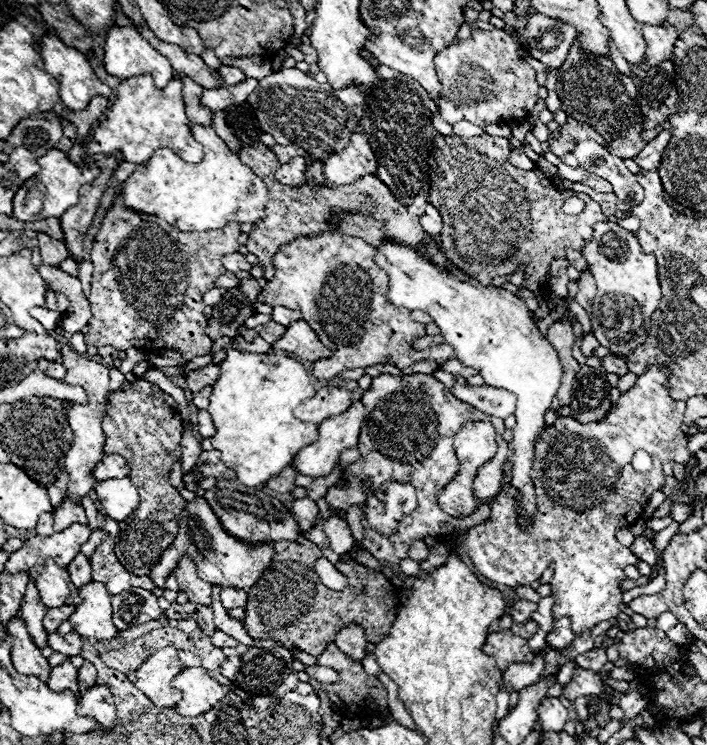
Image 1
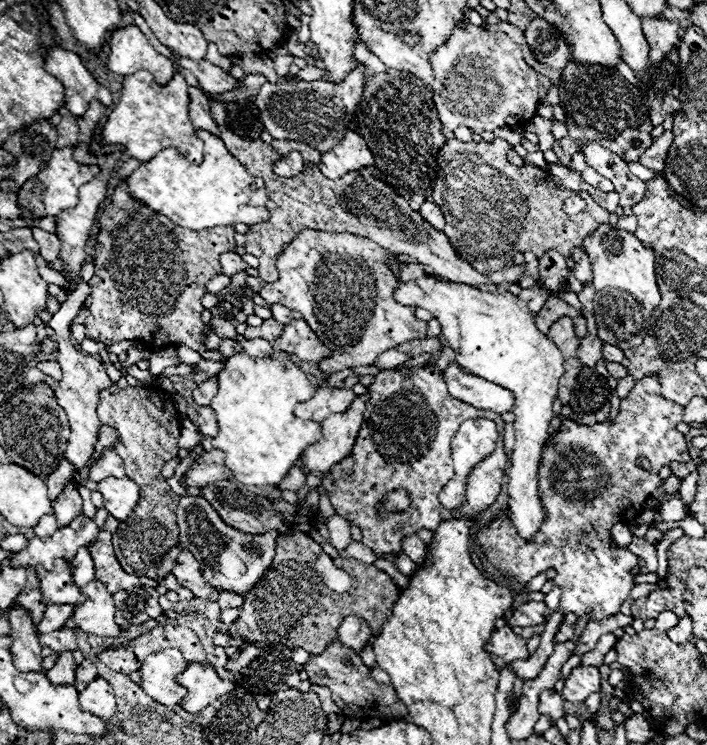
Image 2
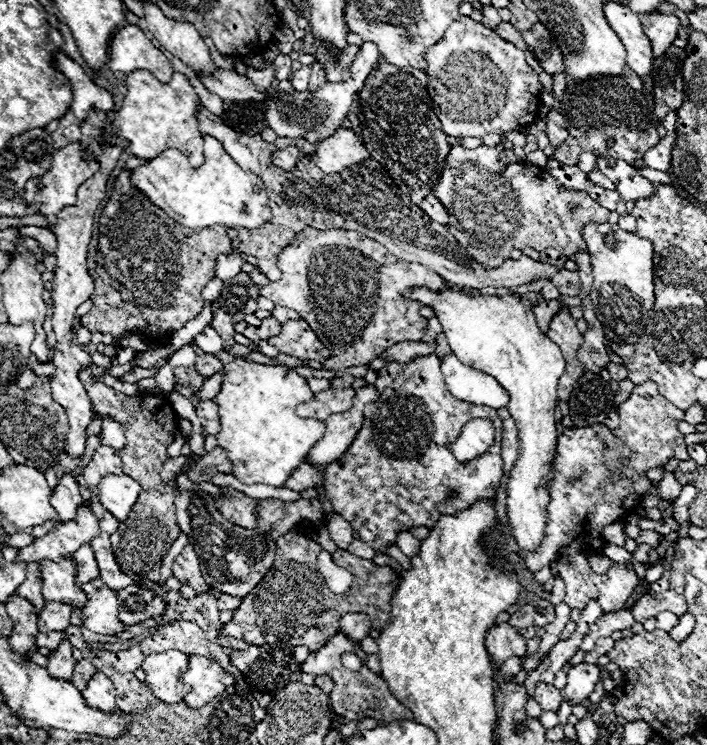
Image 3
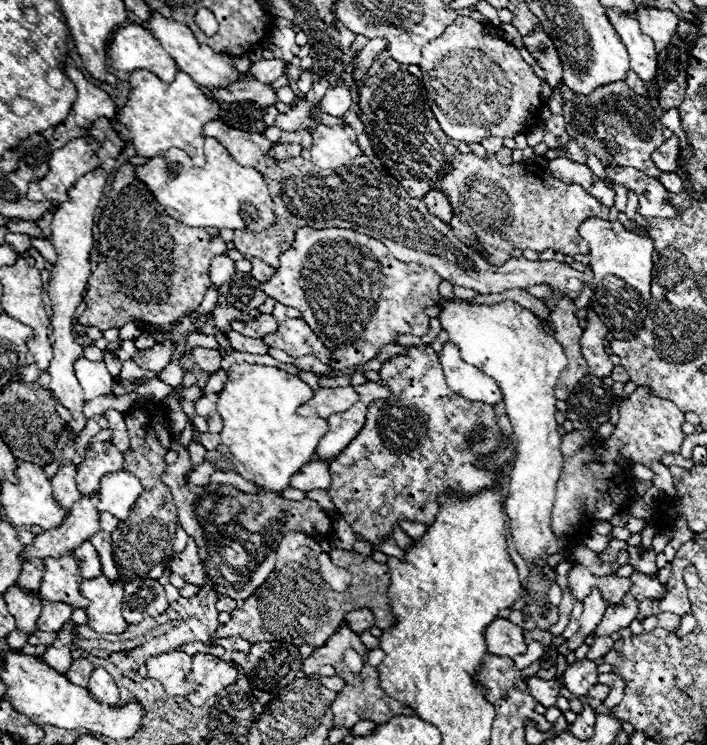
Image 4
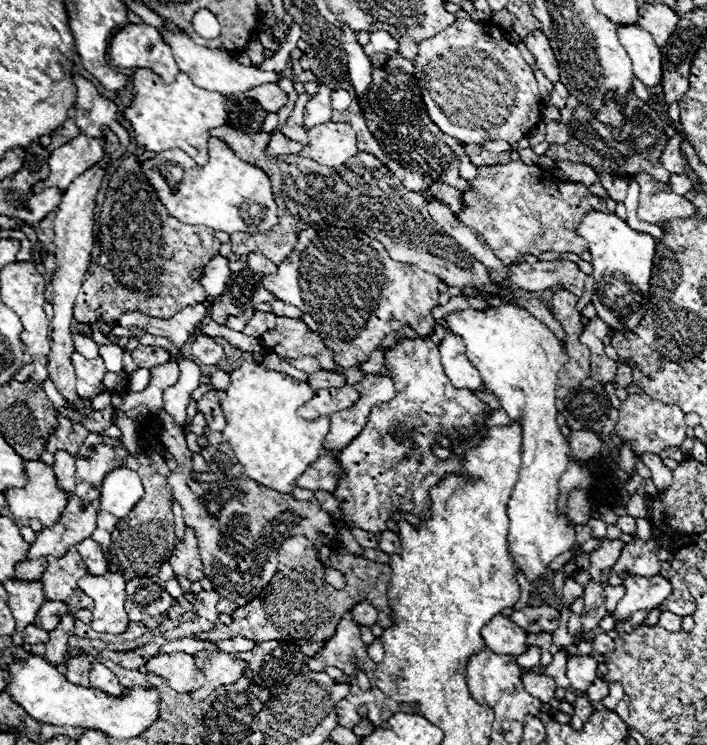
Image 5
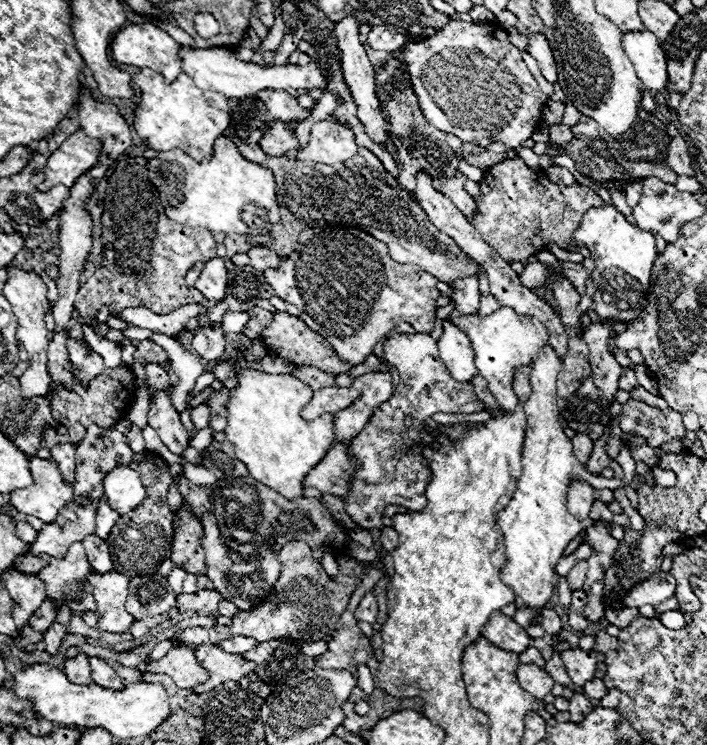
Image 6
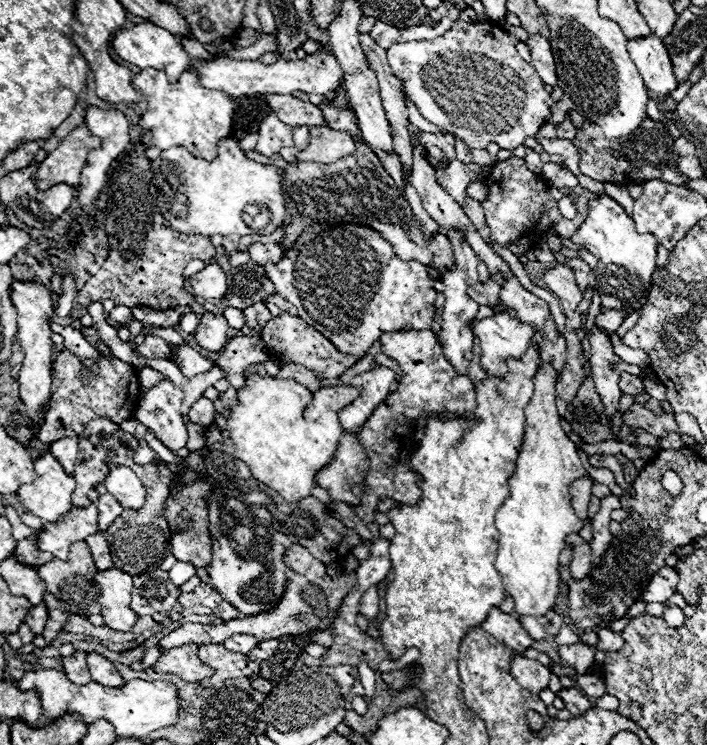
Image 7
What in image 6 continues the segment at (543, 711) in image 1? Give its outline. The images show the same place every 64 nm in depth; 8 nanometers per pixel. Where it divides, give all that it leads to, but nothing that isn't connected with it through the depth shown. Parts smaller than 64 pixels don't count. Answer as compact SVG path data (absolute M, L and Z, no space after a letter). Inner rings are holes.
M520 662L516 668L516 678L524 690L528 690L530 694L534 694L534 698L540 698L540 700L546 694L550 694L552 686L554 686L552 676L536 664L522 664Z

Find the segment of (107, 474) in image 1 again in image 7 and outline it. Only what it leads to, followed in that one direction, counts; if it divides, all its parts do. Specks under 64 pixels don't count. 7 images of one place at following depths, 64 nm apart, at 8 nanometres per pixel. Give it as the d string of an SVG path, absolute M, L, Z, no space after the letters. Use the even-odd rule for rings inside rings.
M94 418L84 426L84 432L80 434L80 450L78 450L78 460L76 460L76 468L74 468L76 488L72 494L72 506L86 508L86 506L94 504L102 494L106 494L104 480L106 480L108 472L112 470L112 466L120 466L120 464L132 466L134 464L134 460L132 460L134 450L130 450L126 446L122 436L130 436L130 434L124 432L118 424L110 422L108 418Z

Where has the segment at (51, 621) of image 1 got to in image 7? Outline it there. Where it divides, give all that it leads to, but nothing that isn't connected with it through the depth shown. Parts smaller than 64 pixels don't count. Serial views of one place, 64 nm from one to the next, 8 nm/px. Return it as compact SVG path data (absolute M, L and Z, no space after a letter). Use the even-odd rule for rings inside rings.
M38 604L34 608L28 608L28 612L24 616L24 622L30 626L30 630L34 634L42 634L44 632L46 620L48 620L48 610L46 610L44 604Z

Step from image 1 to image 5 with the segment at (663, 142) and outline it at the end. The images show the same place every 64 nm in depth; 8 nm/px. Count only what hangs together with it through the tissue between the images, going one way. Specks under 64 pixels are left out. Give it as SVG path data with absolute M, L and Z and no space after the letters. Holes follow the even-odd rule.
M678 134L672 136L672 138L668 140L662 156L660 156L662 166L664 166L668 172L672 172L672 174L686 174L686 158L684 158L684 154L682 154L682 150L680 150L680 142L682 142L682 138L680 138Z

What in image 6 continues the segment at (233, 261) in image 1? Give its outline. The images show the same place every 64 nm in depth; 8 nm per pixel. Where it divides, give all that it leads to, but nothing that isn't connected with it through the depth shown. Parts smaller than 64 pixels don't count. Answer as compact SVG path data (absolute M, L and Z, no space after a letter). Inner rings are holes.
M212 258L204 264L204 270L200 278L194 282L194 288L202 292L206 300L220 302L226 294L226 282L228 282L228 270L224 266L222 258Z

